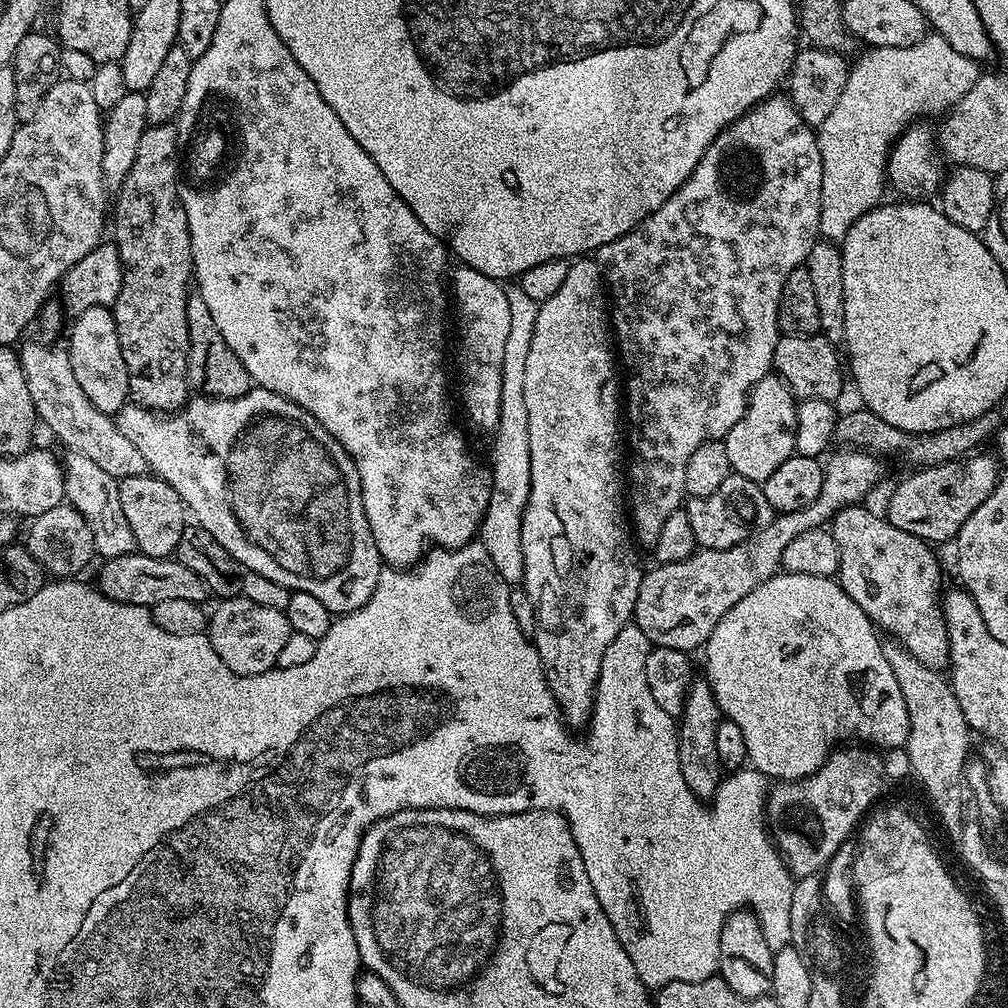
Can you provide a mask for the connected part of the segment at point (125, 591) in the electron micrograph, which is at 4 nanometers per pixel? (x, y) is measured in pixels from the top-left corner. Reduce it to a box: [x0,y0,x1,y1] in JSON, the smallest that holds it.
[100,551,210,608]

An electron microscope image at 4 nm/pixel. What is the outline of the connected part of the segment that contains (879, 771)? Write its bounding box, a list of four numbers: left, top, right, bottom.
[766,746,886,877]

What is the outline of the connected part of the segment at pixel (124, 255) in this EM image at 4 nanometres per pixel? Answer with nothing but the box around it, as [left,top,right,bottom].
[111,123,194,414]

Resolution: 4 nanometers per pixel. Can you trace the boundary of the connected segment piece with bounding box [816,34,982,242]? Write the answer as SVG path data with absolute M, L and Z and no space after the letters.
M925 34L918 42L914 42L910 46L869 47L865 52L868 53L857 64L853 63L849 67L846 86L842 86L842 94L838 94L838 102L834 102L834 110L830 110L826 122L822 122L816 132L818 150L822 154L822 198L820 199L819 235L829 242L843 241L844 236L850 230L850 226L854 226L854 222L858 218L862 218L862 214L866 214L871 208L877 207L885 199L884 188L886 192L888 153L892 151L892 146L896 143L898 137L921 118L928 118L924 116L932 116L935 112L940 112L939 114L947 113L948 109L960 101L962 94L966 94L966 90L970 90L970 86L974 86L978 82L978 78L982 74L981 65L977 61L970 59L966 54L958 54L958 50L954 50L954 46L950 46L950 42L946 42L946 38L935 34Z

